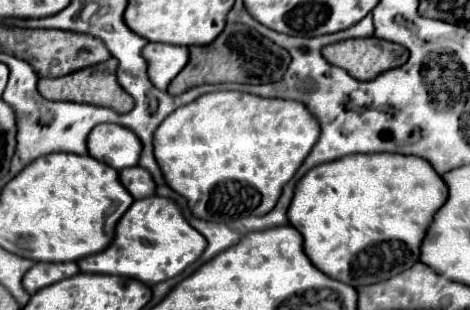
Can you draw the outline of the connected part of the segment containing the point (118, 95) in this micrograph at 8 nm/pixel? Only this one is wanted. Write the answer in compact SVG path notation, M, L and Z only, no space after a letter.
M109 58L103 64L91 66L91 68L83 68L79 72L73 72L73 74L61 76L61 78L41 78L37 82L37 90L47 100L67 100L67 102L79 102L79 104L85 102L85 104L93 104L93 106L111 108L117 114L127 114L127 112L133 110L135 100L117 82L117 68L119 68L119 62L115 58Z

